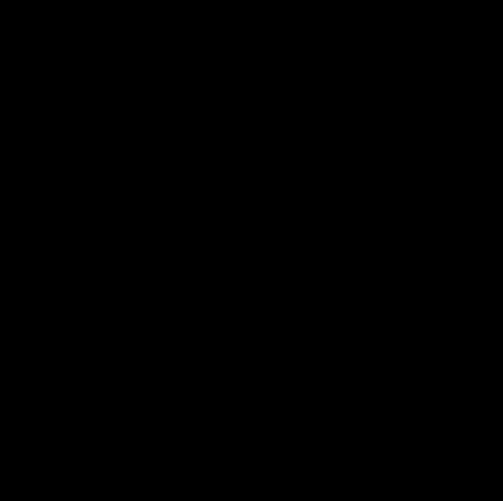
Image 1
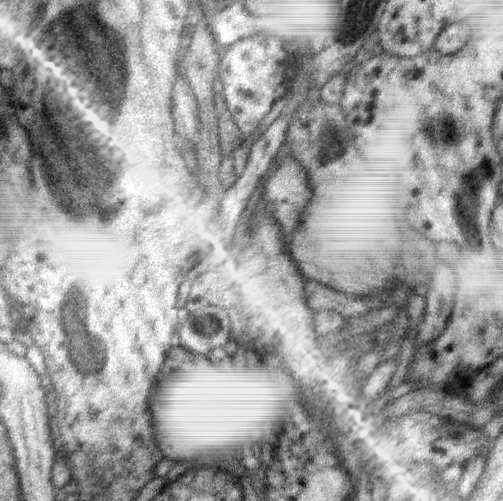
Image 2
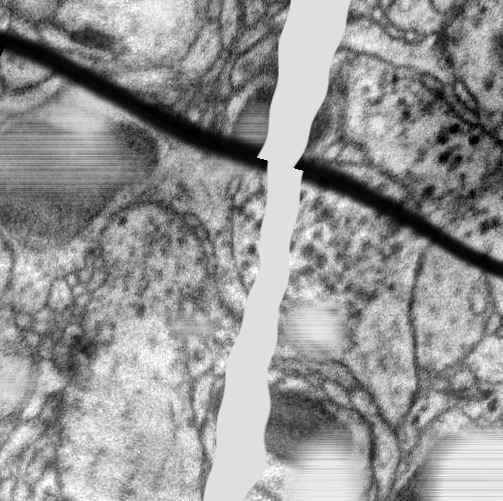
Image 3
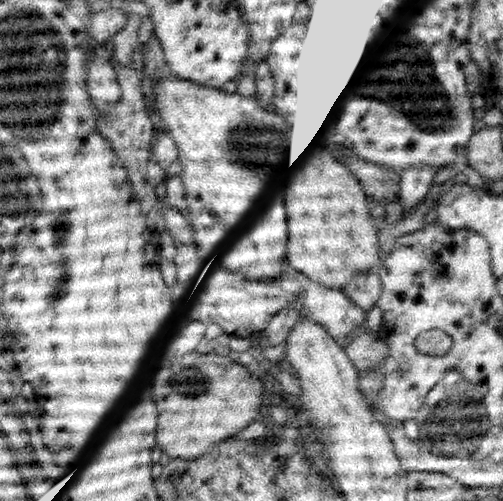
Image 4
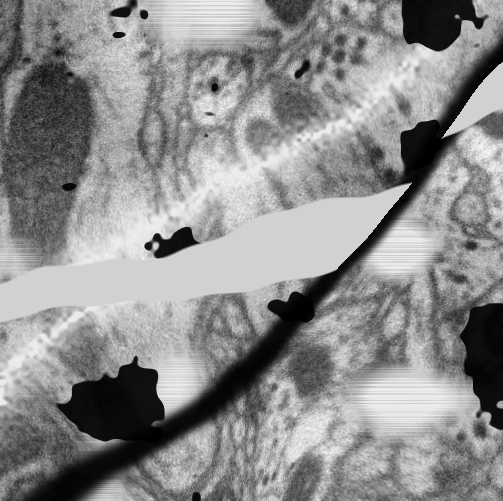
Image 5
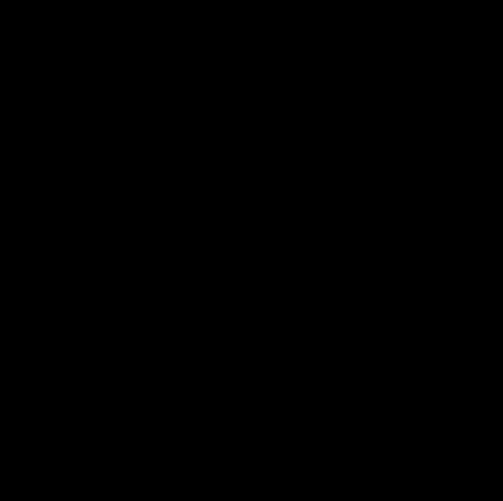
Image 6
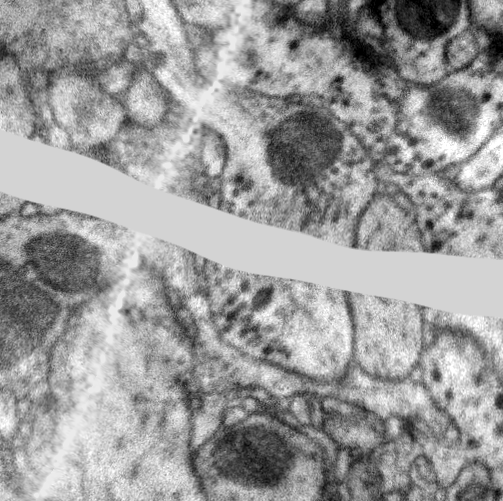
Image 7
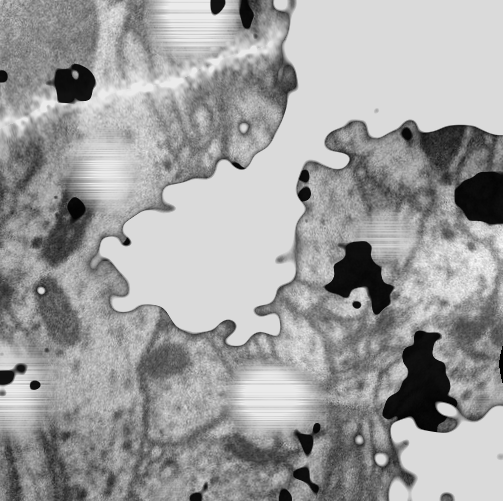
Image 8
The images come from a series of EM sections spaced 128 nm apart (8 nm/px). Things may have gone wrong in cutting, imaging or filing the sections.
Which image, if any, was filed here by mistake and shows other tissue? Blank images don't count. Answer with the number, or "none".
none

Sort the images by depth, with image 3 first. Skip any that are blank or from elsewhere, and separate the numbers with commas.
3, 7, 4, 8, 2, 5

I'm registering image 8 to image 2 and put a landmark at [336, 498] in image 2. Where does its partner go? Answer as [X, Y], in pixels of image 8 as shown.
[346, 424]

